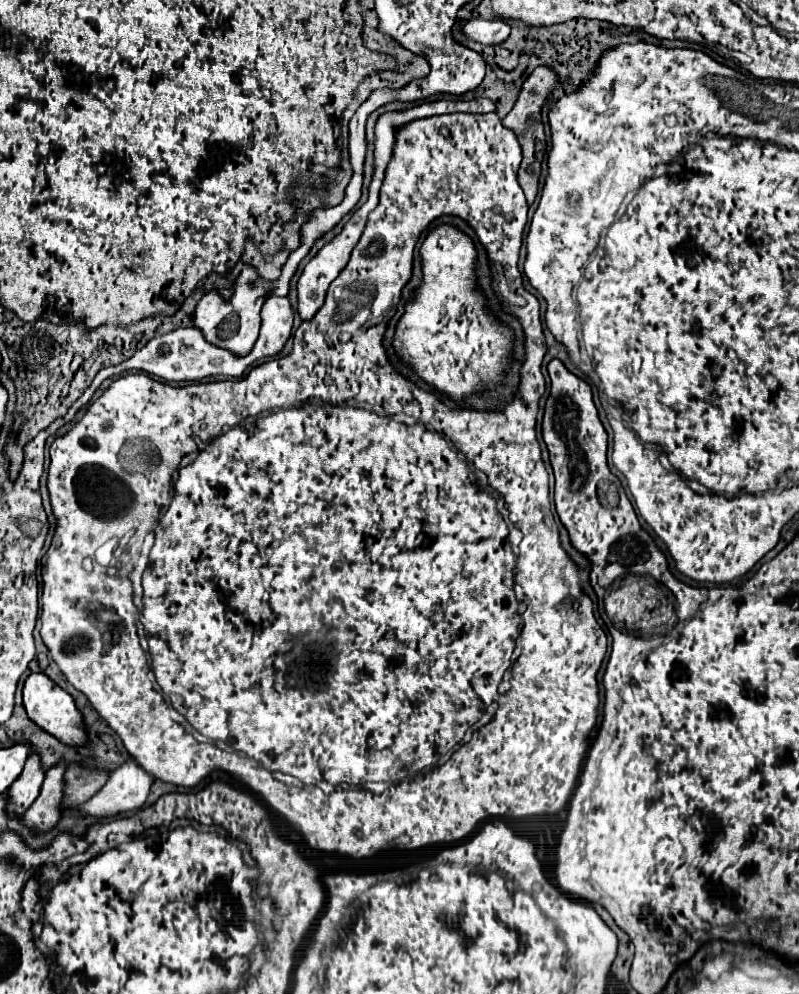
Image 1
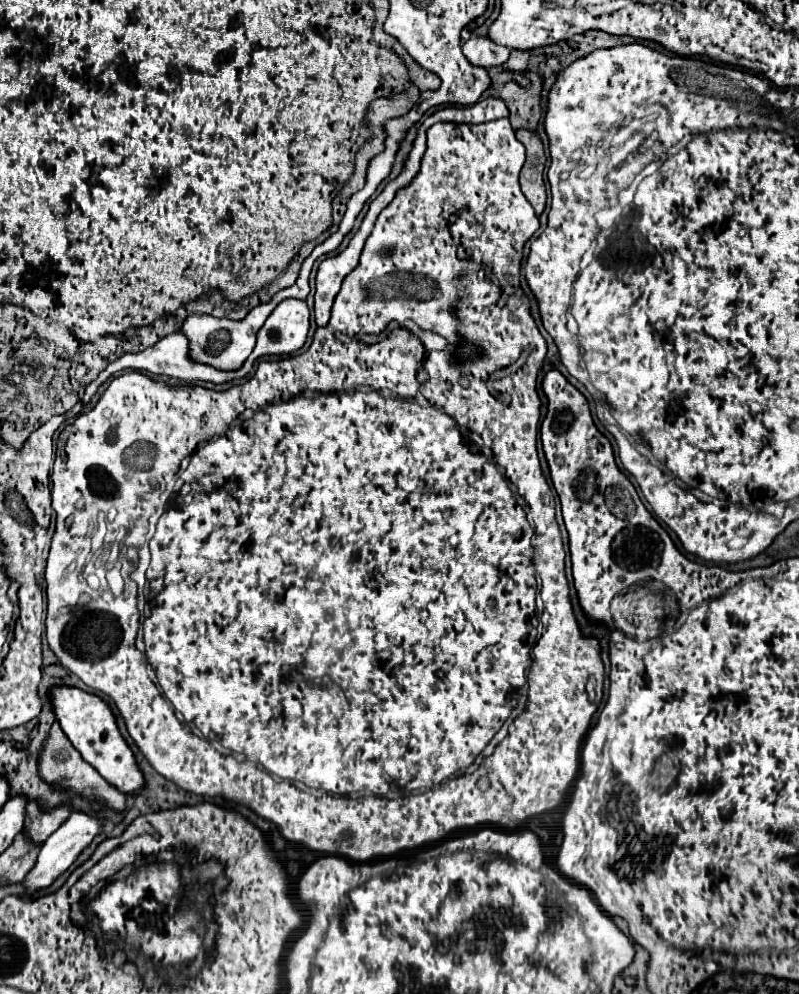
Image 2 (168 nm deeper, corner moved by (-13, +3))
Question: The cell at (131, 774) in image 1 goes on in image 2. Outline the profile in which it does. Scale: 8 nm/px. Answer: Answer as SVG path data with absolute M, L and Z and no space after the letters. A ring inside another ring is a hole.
M71 813L67 817L67 821L43 843L39 857L33 865L33 869L27 873L27 877L23 879L23 887L25 887L25 899L29 899L35 891L49 887L63 871L69 869L69 865L77 859L77 855L91 843L91 839L99 833L99 819L91 813Z

